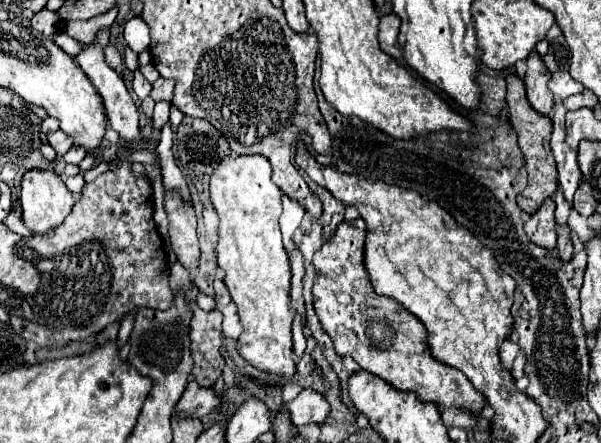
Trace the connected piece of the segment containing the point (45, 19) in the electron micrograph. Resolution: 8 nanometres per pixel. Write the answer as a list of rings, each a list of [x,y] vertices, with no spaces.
[[[40,10],[38,14],[34,14],[34,18],[31,19],[31,25],[44,36],[50,36],[58,30],[58,14],[56,12],[50,12],[50,10]]]

